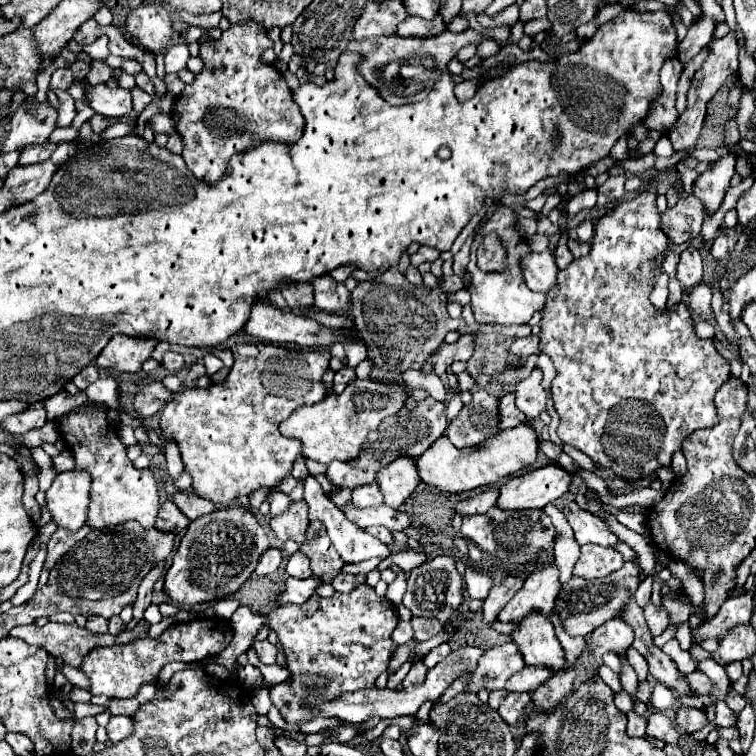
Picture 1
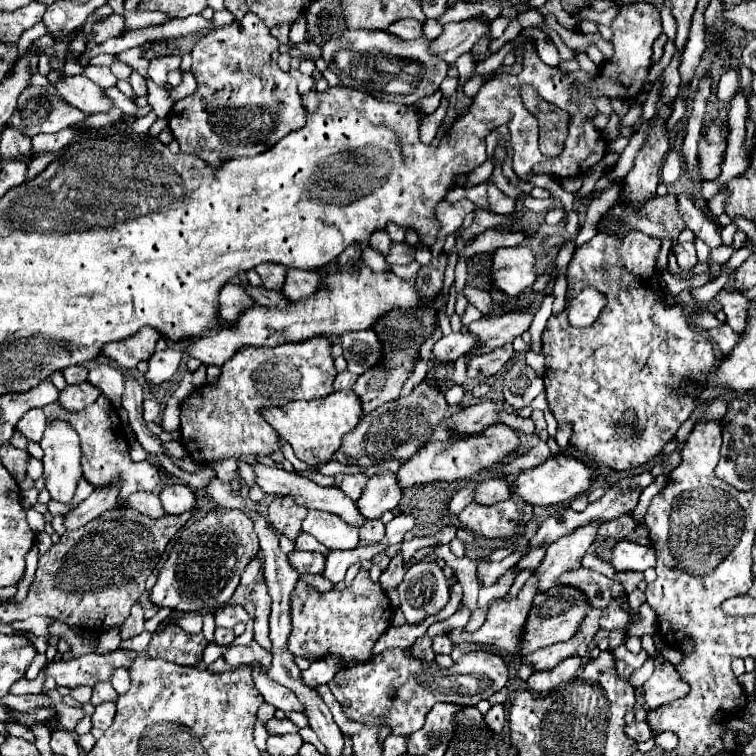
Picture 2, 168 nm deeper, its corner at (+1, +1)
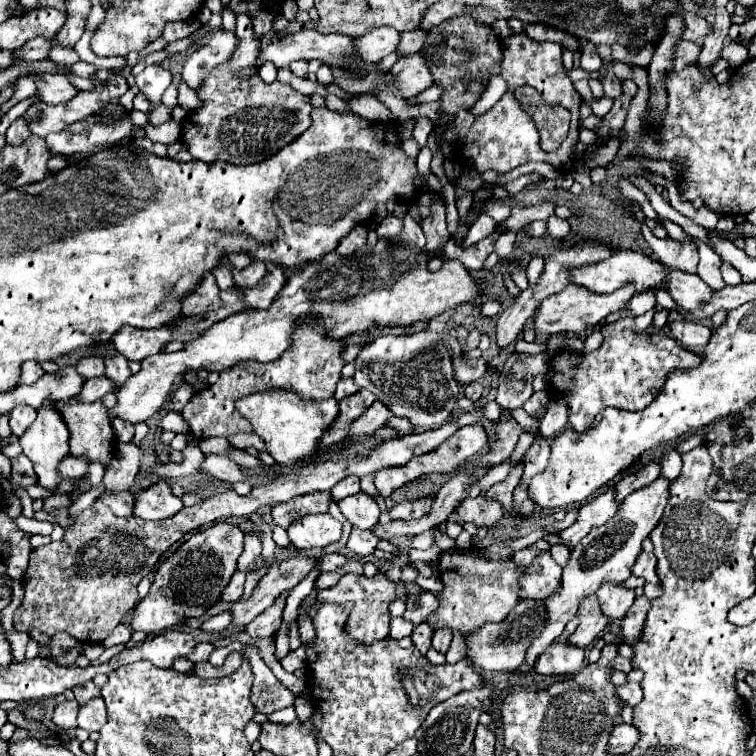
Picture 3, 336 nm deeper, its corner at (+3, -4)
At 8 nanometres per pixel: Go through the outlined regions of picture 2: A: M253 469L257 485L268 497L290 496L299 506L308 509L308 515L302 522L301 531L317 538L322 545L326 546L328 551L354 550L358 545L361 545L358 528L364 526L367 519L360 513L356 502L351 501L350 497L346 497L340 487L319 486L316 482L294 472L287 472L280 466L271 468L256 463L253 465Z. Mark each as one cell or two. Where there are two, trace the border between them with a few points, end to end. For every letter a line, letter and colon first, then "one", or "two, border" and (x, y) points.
A: two, border (308, 509), (314, 508), (333, 513), (357, 528)

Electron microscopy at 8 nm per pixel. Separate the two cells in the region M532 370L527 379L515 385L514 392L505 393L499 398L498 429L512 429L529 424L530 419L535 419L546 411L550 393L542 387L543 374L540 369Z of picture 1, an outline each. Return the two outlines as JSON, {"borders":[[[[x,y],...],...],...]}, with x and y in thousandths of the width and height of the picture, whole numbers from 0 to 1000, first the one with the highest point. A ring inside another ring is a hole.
{"borders":[[[[712,487],[704,488],[697,501],[681,509],[681,537],[698,554],[708,554],[722,544],[722,532],[728,520],[717,512],[718,495]]],[[[672,519],[660,526],[659,534],[660,560],[659,567],[677,567],[690,561],[700,561],[700,556],[692,545],[681,537],[680,519]]]]}

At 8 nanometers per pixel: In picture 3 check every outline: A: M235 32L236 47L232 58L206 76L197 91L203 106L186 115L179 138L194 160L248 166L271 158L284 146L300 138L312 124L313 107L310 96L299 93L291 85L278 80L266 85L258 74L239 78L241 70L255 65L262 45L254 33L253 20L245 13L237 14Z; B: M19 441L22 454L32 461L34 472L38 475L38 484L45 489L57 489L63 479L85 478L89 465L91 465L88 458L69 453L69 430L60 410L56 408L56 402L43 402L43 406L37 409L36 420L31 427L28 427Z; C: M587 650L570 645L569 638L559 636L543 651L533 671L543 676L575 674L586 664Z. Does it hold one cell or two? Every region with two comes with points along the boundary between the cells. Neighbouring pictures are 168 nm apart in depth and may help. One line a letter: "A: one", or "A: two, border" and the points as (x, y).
A: one
B: two, border (68, 452), (57, 467), (59, 476), (62, 479)
C: one

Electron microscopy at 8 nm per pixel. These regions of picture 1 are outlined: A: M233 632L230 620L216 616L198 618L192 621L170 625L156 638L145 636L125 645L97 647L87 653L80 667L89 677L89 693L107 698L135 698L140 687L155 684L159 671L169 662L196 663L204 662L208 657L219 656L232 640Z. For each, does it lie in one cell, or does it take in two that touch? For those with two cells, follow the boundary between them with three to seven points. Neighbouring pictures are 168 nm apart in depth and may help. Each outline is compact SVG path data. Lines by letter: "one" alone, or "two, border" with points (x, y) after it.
A: one

